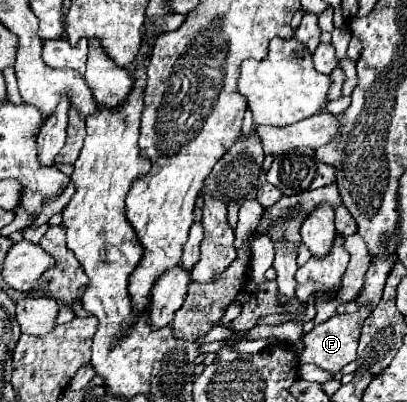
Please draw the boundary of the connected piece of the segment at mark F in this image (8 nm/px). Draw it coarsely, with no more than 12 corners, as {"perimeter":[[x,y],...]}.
{"perimeter":[[371,306],[303,334],[301,362],[329,374],[355,360]]}

